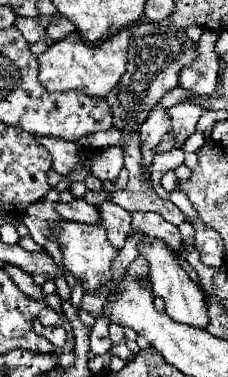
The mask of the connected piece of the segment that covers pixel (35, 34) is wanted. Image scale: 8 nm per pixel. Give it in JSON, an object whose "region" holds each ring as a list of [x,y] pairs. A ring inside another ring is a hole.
{"region":[[[17,17],[16,24],[17,29],[30,44],[43,41],[45,29],[40,24],[40,18]]]}

